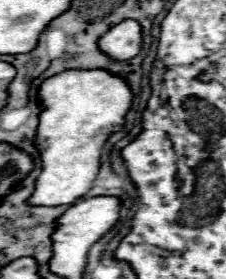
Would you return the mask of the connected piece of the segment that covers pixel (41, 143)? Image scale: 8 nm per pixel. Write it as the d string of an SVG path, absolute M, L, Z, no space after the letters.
M73 69L63 71L55 77L45 79L39 85L37 91L37 103L39 103L39 125L35 133L33 145L39 151L41 159L41 173L35 179L35 191L27 199L29 207L57 207L57 205L71 205L79 197L89 195L93 181L99 173L99 161L101 161L101 147L109 139L111 133L119 131L123 127L123 117L129 111L133 101L133 93L129 85L121 79L111 75L103 69Z

